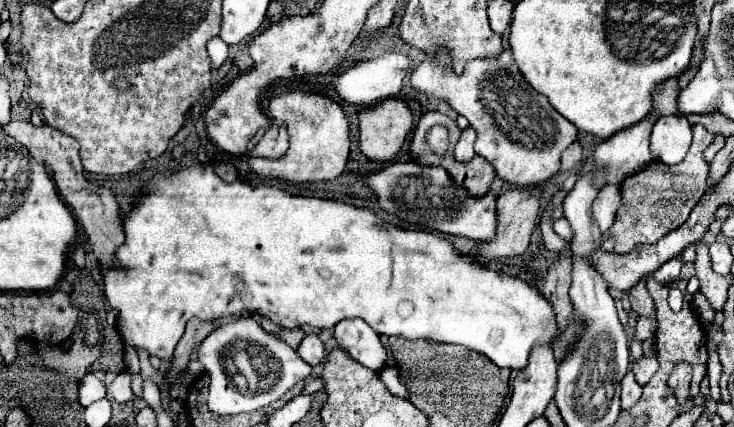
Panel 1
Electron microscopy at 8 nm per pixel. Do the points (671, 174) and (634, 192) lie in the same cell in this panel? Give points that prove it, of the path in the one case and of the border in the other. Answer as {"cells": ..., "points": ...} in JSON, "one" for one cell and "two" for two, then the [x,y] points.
{"cells":"one","points":[[653,182]]}

